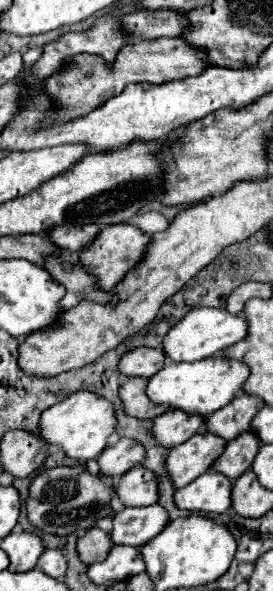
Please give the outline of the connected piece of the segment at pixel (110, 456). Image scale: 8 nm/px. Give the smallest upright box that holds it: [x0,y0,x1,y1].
[98,438,146,478]

